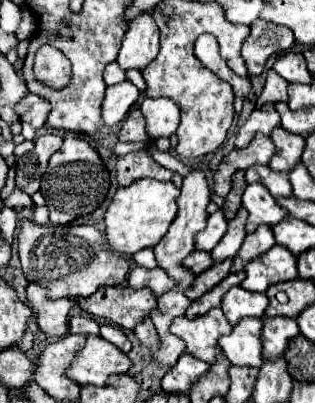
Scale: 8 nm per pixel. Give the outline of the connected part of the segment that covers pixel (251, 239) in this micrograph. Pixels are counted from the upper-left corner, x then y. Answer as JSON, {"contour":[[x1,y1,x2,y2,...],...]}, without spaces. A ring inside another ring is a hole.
{"contour":[[261,224,255,232,247,234,245,244,241,246,241,252,237,252,237,256,233,258,231,264,231,272,239,272,245,268,245,264,257,256,261,256,263,252,267,252,271,246,275,244,275,236,273,230,265,224]]}

